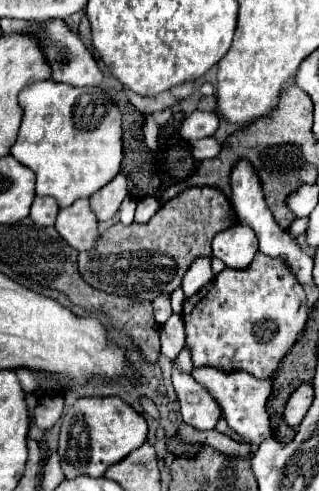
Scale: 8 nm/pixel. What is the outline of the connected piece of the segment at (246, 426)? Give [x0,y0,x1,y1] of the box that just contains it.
[192,366,272,446]

